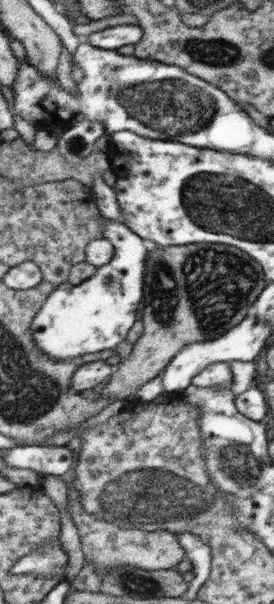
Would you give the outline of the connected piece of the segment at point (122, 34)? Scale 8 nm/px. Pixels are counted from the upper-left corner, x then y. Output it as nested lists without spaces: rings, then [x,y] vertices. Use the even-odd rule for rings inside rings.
[[[127,24],[105,28],[88,35],[89,44],[93,47],[117,50],[123,45],[136,44],[143,37],[139,25]]]

